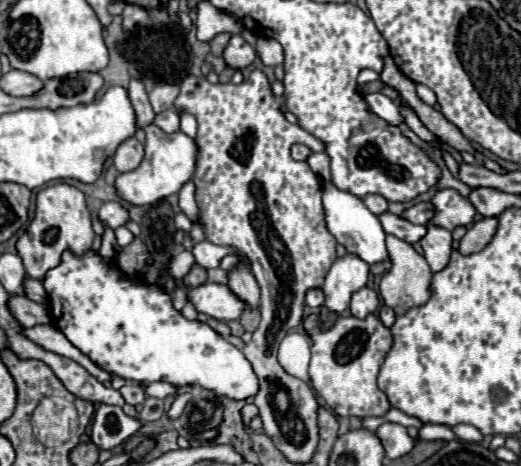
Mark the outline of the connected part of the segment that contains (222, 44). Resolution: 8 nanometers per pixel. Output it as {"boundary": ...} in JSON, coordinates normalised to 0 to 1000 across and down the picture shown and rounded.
{"boundary":[[[420,71],[420,79],[409,79],[405,84],[405,114],[424,122],[432,101],[436,101],[436,92],[440,92],[440,84],[443,84],[443,71]]]}

